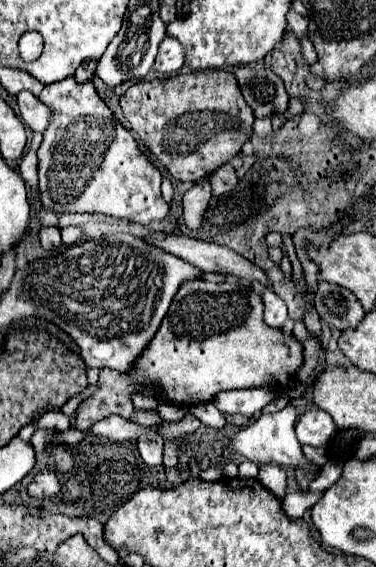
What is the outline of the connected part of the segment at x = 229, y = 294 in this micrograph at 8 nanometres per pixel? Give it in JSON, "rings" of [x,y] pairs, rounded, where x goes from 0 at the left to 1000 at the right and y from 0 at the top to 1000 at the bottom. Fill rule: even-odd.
{"rings":[[[614,490],[593,501],[572,501],[572,497],[551,497],[551,494],[508,494],[476,508],[412,596],[402,600],[396,614],[386,614],[386,621],[375,621],[375,628],[364,631],[364,642],[354,642],[354,649],[338,660],[316,660],[290,649],[269,653],[263,684],[205,721],[205,755],[215,762],[231,762],[253,744],[274,741],[290,730],[316,730],[370,751],[396,751],[396,755],[418,751],[428,744],[428,734],[418,723],[359,723],[359,716],[348,709],[348,698],[375,691],[375,684],[391,677],[418,684],[423,709],[455,709],[455,713],[476,713],[476,716],[556,709],[582,691],[630,688],[630,684],[726,681],[726,688],[742,691],[774,677],[801,638],[806,638],[801,607],[779,593],[763,596],[763,593],[753,593],[747,582],[715,578],[699,568],[694,522],[678,519],[662,501],[652,501],[641,494],[614,494]]]}

